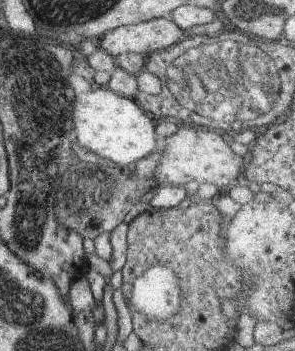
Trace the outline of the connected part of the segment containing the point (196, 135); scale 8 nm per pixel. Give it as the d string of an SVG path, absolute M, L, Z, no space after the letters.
M187 124L170 137L165 137L167 145L157 151L163 151L163 159L159 161L150 186L157 187L163 184L173 185L174 187L183 187L190 181L198 184L207 183L217 186L222 191L230 187L235 179L240 177L242 167L245 163L245 157L236 155L230 145L225 142L217 132L203 131L201 127L191 127Z

